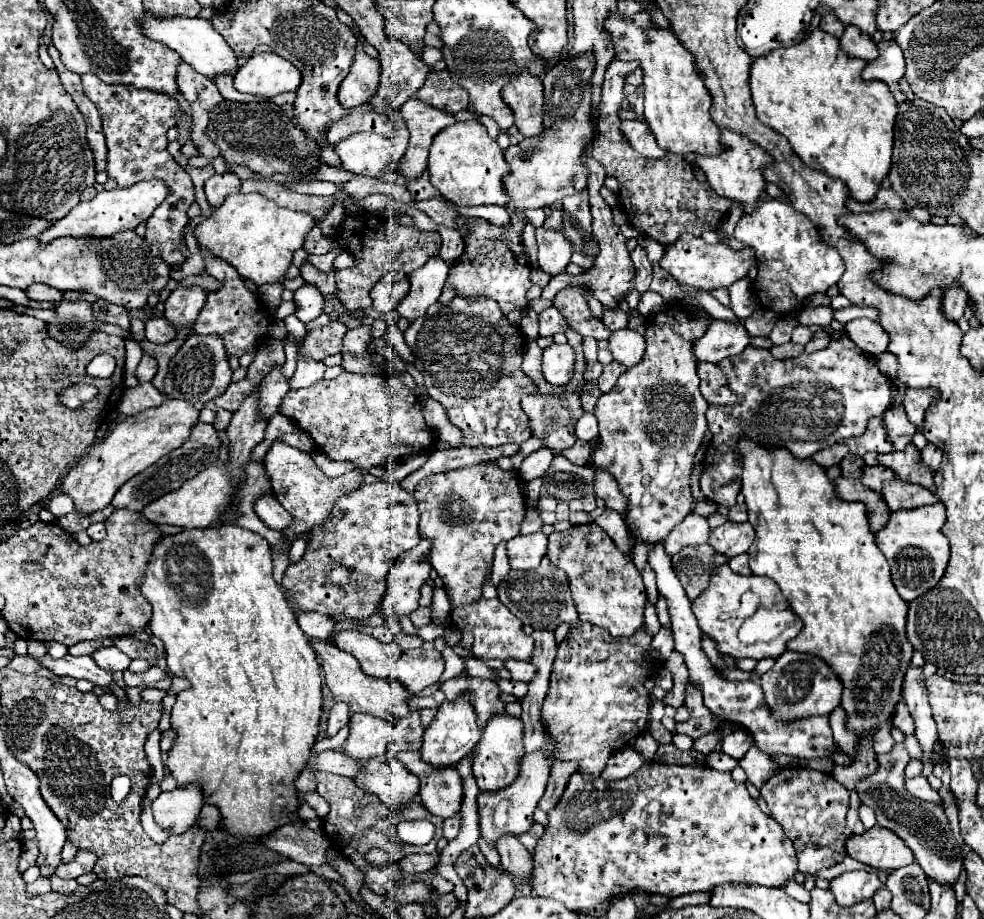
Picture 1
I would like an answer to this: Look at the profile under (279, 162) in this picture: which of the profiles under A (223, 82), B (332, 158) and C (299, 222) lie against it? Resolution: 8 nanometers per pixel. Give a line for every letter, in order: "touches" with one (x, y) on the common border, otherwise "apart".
A: touches (245, 102)
B: touches (321, 157)
C: apart

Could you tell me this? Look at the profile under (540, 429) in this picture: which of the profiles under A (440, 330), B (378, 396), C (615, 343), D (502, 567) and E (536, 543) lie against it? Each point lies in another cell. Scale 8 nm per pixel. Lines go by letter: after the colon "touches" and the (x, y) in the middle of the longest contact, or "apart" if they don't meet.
A: touches (525, 412)
B: apart
C: apart
D: apart
E: apart

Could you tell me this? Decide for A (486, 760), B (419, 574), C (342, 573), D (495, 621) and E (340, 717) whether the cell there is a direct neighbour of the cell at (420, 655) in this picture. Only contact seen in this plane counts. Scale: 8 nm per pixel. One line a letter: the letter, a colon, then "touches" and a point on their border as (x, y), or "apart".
A: apart
B: apart
C: apart
D: apart
E: apart

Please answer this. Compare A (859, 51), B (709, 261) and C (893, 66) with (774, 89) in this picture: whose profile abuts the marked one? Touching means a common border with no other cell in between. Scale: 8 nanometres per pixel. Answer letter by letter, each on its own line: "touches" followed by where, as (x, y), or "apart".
A: touches (848, 55)
B: apart
C: touches (881, 81)

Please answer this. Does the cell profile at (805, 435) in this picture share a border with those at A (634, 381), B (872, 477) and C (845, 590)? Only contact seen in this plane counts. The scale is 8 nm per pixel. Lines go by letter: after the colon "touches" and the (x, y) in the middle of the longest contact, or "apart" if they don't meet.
A: touches (703, 396)
B: apart
C: touches (764, 446)

